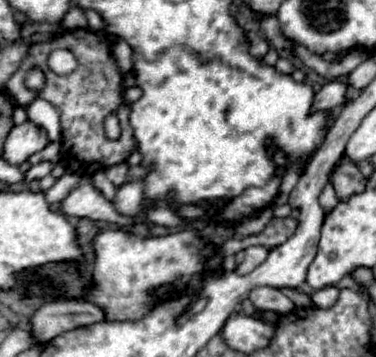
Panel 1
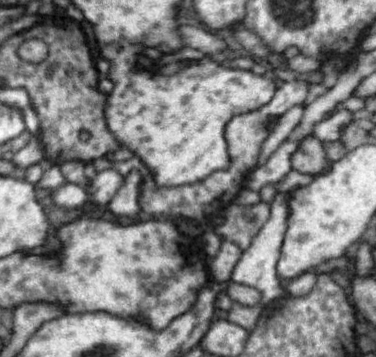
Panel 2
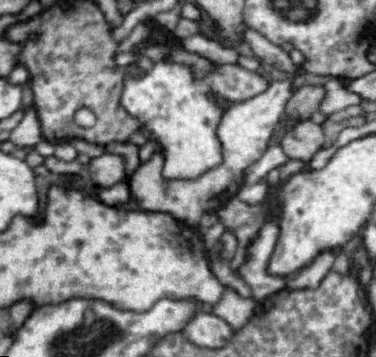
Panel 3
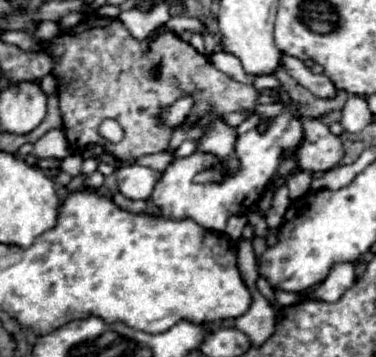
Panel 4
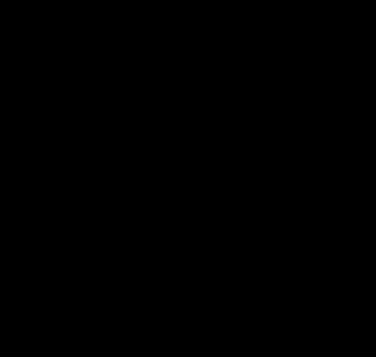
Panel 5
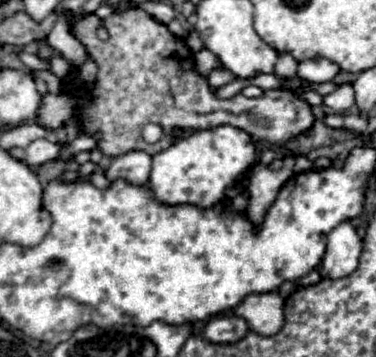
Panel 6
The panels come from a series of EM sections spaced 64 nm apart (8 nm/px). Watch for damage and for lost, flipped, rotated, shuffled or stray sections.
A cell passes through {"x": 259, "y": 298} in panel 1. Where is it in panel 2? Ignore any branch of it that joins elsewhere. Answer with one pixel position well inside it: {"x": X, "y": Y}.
{"x": 245, "y": 296}

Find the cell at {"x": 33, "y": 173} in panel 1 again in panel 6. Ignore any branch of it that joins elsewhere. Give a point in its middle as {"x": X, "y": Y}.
{"x": 41, "y": 151}

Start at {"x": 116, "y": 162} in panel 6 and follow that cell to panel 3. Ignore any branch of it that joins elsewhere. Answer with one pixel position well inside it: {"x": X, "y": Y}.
{"x": 105, "y": 172}

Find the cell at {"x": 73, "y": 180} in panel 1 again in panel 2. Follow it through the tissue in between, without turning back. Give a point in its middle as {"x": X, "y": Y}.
{"x": 52, "y": 180}

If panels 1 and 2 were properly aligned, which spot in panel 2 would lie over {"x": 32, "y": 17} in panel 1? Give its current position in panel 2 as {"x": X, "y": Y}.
{"x": 2, "y": 9}

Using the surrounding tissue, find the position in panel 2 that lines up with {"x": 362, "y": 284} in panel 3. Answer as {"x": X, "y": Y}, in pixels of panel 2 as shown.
{"x": 355, "y": 289}

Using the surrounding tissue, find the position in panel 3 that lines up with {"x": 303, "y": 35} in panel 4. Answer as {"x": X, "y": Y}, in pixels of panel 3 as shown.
{"x": 277, "y": 22}

